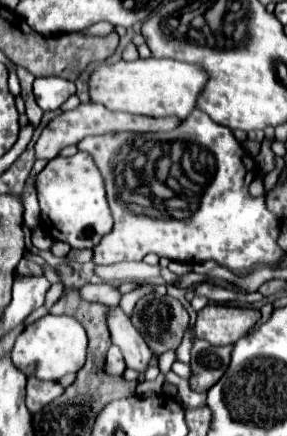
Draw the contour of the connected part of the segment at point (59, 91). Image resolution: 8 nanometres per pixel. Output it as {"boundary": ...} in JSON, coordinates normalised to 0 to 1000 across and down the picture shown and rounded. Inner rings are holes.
{"boundary":[[[139,177],[118,186],[118,222],[146,255],[202,250],[244,218],[258,218],[265,200],[251,186],[202,177]]]}

